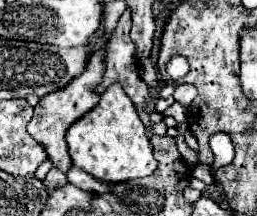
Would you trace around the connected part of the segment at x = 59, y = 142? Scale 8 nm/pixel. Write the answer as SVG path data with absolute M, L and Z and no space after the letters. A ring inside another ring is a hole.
M101 46L97 50L93 50L93 54L89 56L89 66L85 66L85 70L81 72L81 76L73 78L73 82L69 86L65 86L65 90L55 90L53 94L47 94L45 98L39 100L39 104L35 106L33 118L27 124L27 132L45 146L49 160L53 160L53 164L57 168L61 168L63 172L69 170L71 166L71 158L67 154L67 142L65 142L65 132L67 128L79 120L83 114L87 114L97 102L99 102L99 94L95 92L95 88L99 86L101 78L103 78L103 70L105 70L105 50L107 46Z

